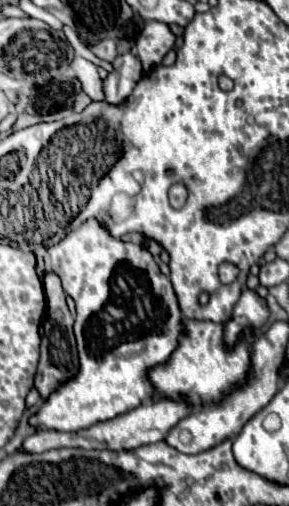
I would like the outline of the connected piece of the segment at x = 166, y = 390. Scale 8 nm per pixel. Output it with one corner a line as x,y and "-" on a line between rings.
185,321
187,335
181,337
179,347
171,355
171,359
165,365
157,365
149,371
149,379
155,387
157,395
169,395
169,397
181,397
185,395
193,405
201,405
205,401
219,401
233,385
239,385
245,381
247,369
249,369
249,341
253,339
247,335
243,341
237,343
235,349
225,349
223,345
223,325
211,323
211,321

